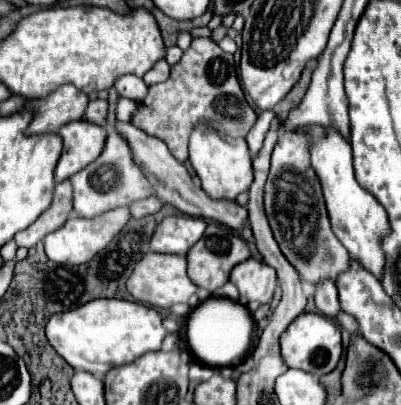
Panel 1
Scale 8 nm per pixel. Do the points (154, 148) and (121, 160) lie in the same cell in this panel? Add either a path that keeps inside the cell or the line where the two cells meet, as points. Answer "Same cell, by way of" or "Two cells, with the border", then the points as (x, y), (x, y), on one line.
Two cells, with the border (114, 130), (116, 130), (116, 134), (119, 134), (129, 144), (133, 161), (149, 180), (150, 186), (154, 191), (153, 196)

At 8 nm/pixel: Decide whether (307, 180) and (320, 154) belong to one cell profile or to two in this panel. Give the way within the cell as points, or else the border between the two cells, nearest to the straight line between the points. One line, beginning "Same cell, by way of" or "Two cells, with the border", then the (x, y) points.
Two cells, with the border (311, 138), (310, 144), (307, 145), (310, 153), (310, 166), (315, 170), (321, 184), (333, 233), (347, 250)

